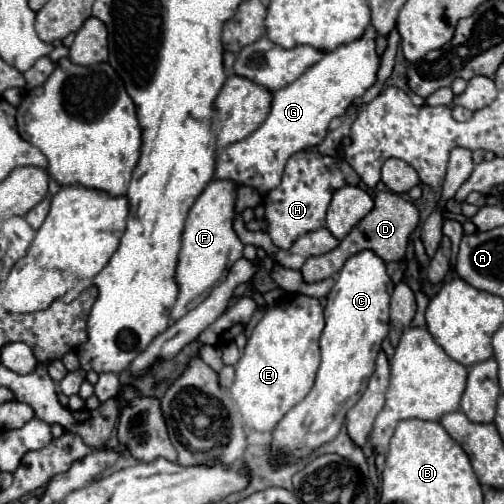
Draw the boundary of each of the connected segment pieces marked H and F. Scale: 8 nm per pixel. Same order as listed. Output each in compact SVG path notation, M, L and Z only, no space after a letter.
M296 153L286 163L286 171L282 183L272 189L266 199L266 231L272 237L274 245L280 249L290 249L290 245L304 233L316 231L326 223L326 209L334 191L346 185L358 185L360 177L346 161L338 161L336 157L324 157L320 153Z
M210 181L208 187L202 191L202 195L192 205L186 227L182 233L182 247L178 253L178 265L176 265L176 285L180 289L178 301L172 309L172 319L180 319L186 315L188 305L200 297L204 291L212 289L222 273L228 267L228 255L232 245L238 241L232 219L234 219L234 203L236 203L236 185L232 181Z

